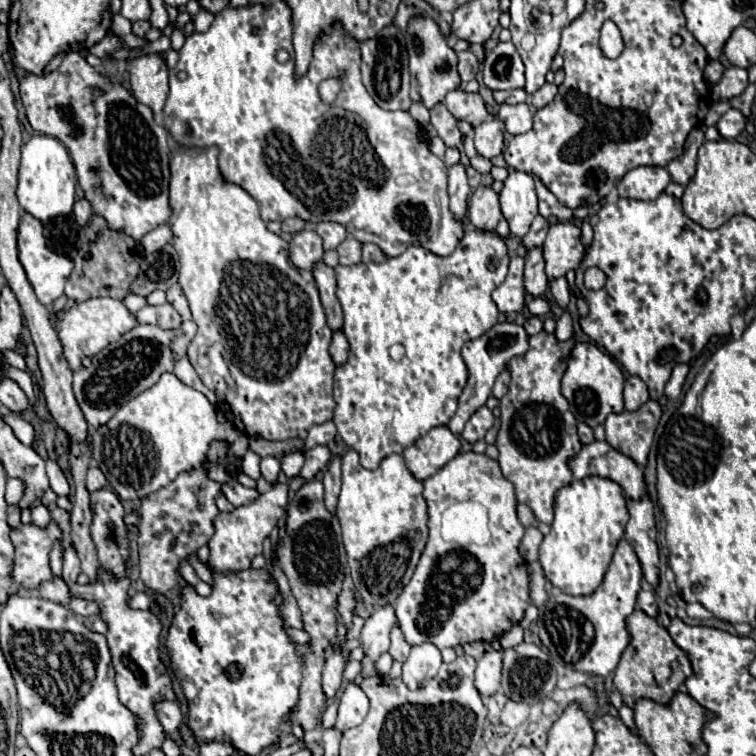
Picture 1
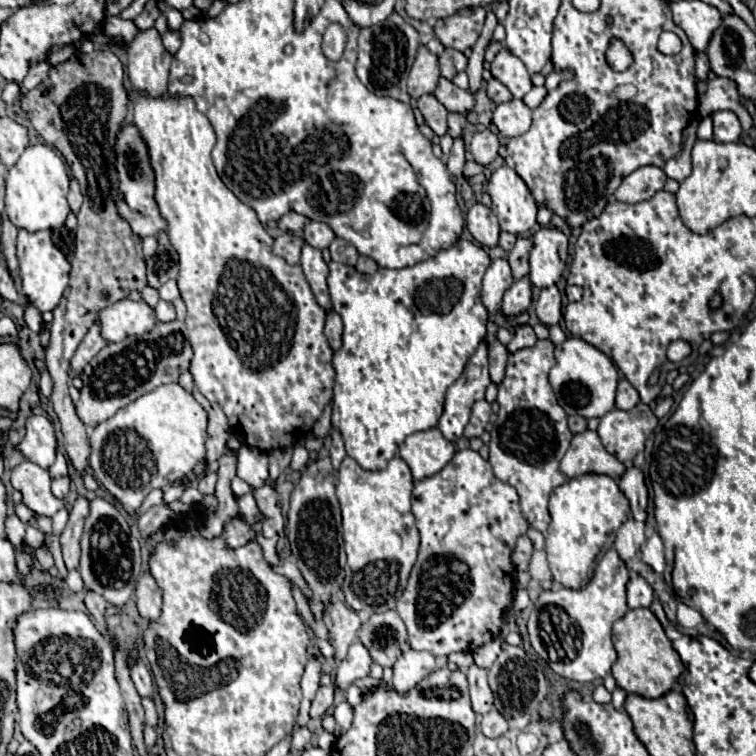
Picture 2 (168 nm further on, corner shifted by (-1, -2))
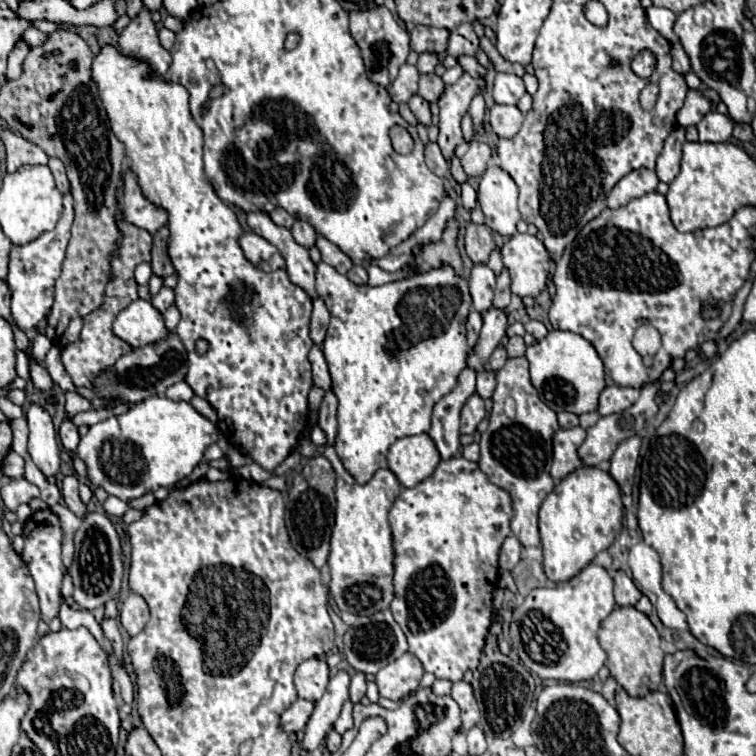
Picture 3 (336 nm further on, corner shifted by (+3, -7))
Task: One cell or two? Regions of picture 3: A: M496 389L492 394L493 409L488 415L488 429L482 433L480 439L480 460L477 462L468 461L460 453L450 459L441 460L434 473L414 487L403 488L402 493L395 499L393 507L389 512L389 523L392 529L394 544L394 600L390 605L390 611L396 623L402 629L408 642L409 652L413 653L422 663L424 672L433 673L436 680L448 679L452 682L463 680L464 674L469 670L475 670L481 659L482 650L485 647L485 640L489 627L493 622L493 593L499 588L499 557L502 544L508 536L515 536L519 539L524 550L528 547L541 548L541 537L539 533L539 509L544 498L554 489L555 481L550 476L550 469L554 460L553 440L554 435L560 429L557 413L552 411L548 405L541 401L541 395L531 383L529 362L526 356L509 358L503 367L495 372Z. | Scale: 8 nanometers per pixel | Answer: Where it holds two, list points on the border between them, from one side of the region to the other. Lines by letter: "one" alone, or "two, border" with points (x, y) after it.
A: two, border (477, 462), (479, 469), (511, 497), (514, 513), (509, 524), (512, 534)

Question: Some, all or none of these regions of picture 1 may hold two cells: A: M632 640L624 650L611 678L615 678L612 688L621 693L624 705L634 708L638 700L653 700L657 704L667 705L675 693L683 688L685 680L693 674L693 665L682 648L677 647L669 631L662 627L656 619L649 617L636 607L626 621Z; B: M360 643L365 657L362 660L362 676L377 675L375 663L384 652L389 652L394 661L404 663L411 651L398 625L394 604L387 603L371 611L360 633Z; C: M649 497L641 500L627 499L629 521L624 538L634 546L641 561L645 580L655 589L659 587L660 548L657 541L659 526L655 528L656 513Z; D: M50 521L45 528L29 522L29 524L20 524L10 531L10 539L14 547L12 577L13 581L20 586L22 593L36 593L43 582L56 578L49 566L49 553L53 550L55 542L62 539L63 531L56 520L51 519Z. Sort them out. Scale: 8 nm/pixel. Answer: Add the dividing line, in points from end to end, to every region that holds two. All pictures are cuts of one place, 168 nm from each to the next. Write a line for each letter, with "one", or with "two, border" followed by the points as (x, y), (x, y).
A: one
B: two, border (397, 625), (389, 633), (388, 651)
C: one
D: one

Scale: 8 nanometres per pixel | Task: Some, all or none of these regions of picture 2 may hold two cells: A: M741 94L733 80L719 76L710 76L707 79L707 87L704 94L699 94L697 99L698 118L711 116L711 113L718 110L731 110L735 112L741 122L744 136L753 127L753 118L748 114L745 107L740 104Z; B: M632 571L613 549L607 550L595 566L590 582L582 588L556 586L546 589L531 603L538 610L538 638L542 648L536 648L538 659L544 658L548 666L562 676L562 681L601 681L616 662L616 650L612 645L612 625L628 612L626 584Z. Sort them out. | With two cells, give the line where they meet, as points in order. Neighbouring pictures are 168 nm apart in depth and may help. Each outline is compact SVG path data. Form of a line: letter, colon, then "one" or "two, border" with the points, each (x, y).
A: one
B: one

